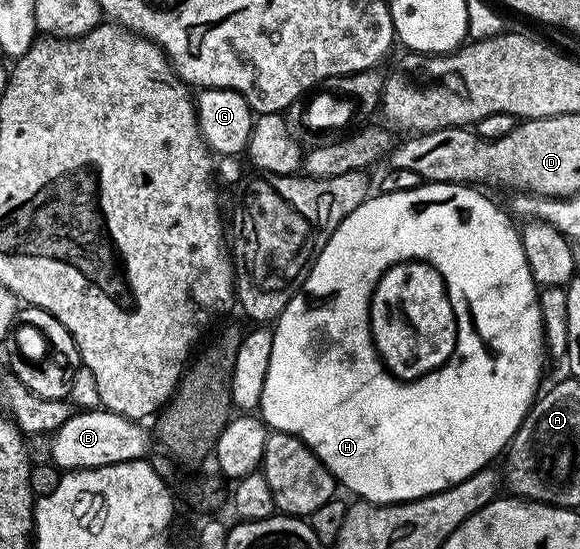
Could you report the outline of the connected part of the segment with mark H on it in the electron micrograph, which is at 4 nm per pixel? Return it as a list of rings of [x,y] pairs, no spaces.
[[[432,181],[421,183],[417,188],[409,191],[397,191],[396,193],[379,193],[378,195],[368,196],[366,201],[357,207],[345,220],[339,224],[337,231],[325,243],[325,247],[318,250],[315,260],[311,263],[311,268],[307,270],[298,293],[290,299],[283,313],[273,325],[273,355],[269,355],[269,371],[265,375],[265,387],[259,400],[259,409],[264,422],[272,430],[281,433],[291,433],[294,437],[300,437],[321,459],[323,466],[333,474],[336,482],[343,485],[351,493],[356,493],[356,498],[372,501],[375,505],[394,505],[400,501],[415,501],[418,497],[427,497],[430,493],[440,493],[443,489],[448,489],[451,485],[461,483],[469,479],[477,471],[488,468],[495,456],[502,454],[510,446],[515,432],[522,427],[523,421],[527,418],[527,412],[535,404],[540,396],[539,380],[543,377],[543,353],[545,354],[545,338],[543,336],[543,316],[539,306],[539,293],[533,275],[529,271],[529,263],[525,259],[523,244],[519,238],[519,229],[511,226],[512,218],[506,208],[498,209],[489,198],[486,192],[470,185],[456,185],[446,181]]]

